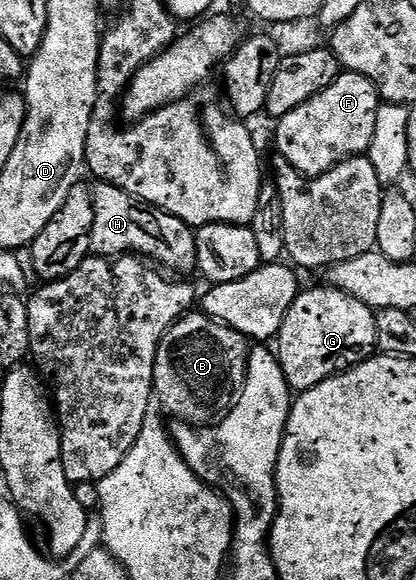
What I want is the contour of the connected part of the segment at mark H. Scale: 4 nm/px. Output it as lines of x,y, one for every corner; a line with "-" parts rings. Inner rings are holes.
98,183
96,187
92,189
95,222
89,246
98,257
116,258
132,254
181,278
189,278
197,272
197,237
194,229
179,218
136,200
131,194
119,190
119,186

